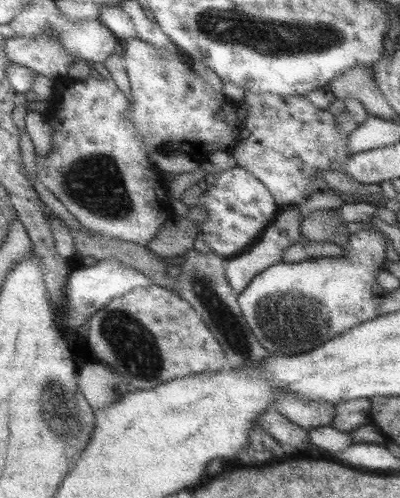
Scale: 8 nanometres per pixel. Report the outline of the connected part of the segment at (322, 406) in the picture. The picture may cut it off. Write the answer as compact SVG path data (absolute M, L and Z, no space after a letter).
M280 389L276 391L276 396L278 399L274 401L275 409L306 431L331 425L334 420L335 406L332 403L296 399L288 393L282 393Z

